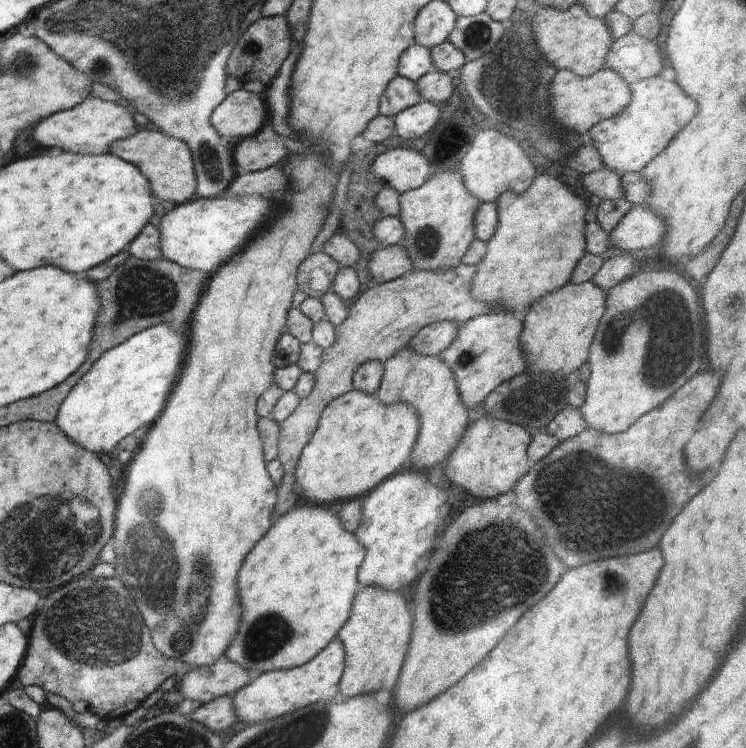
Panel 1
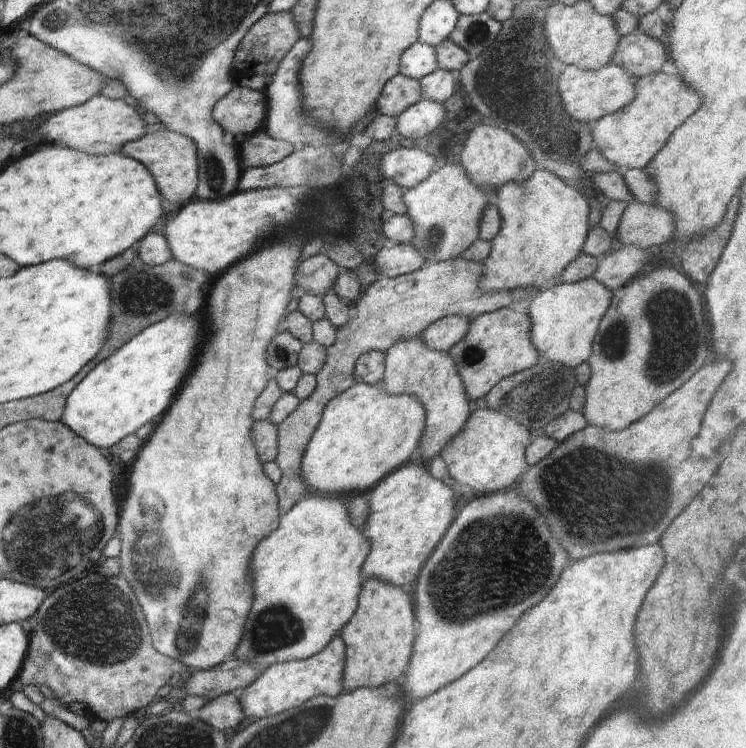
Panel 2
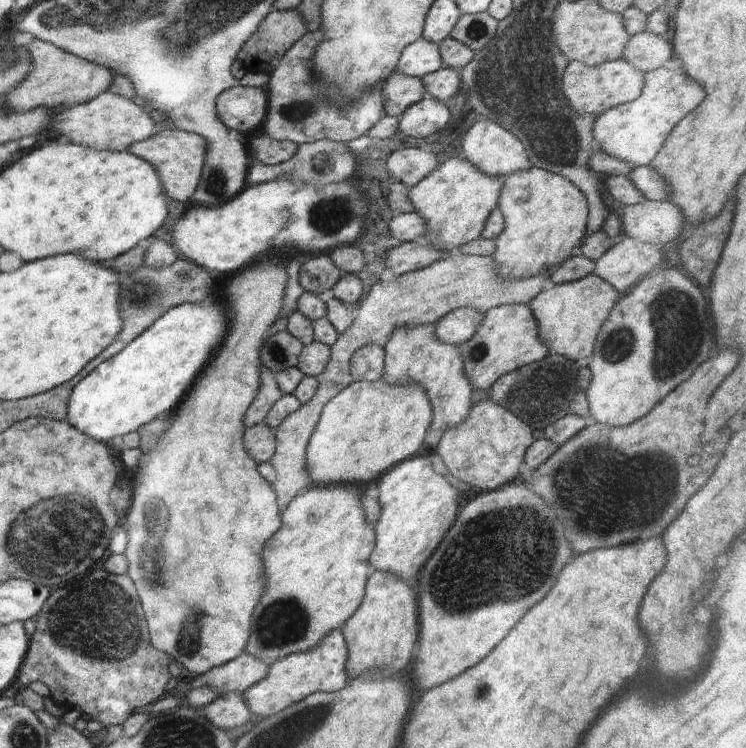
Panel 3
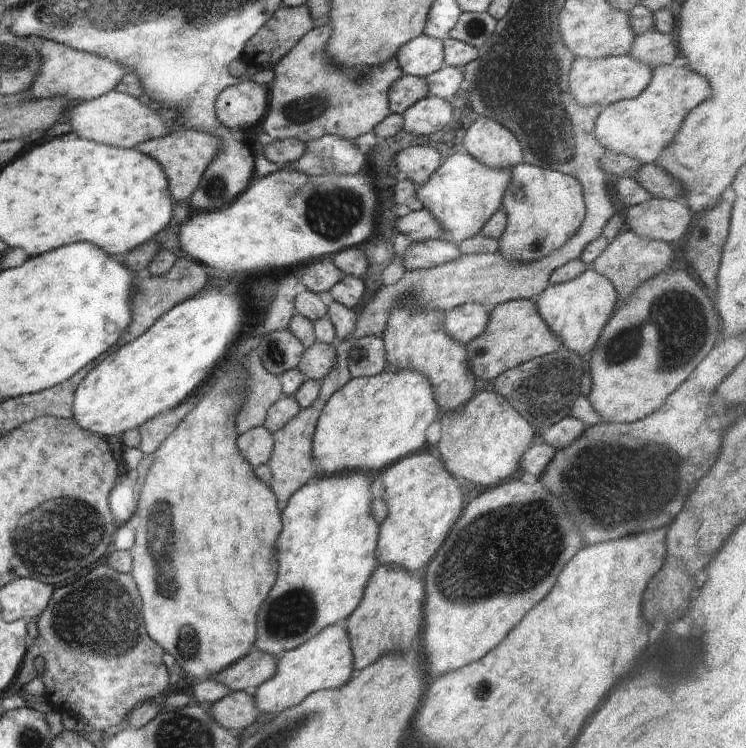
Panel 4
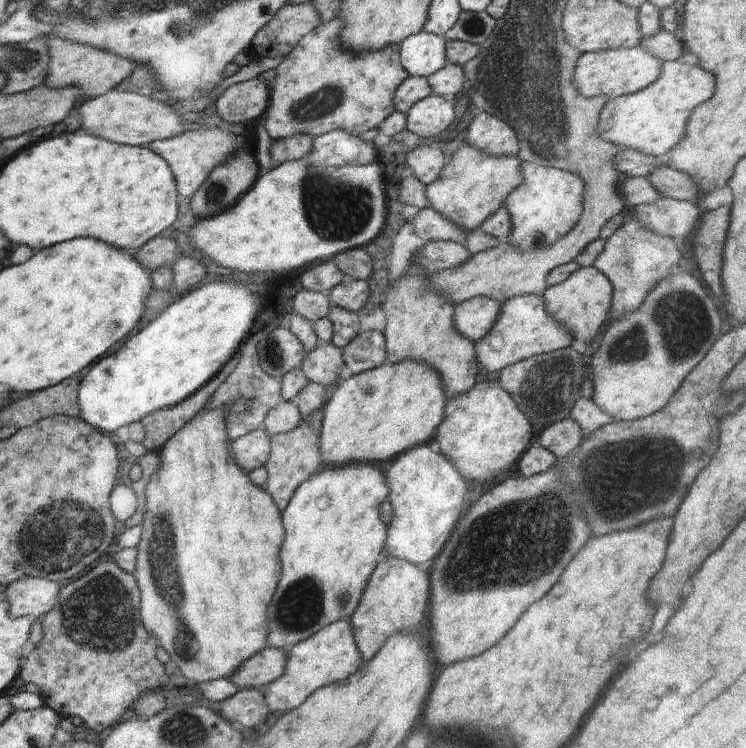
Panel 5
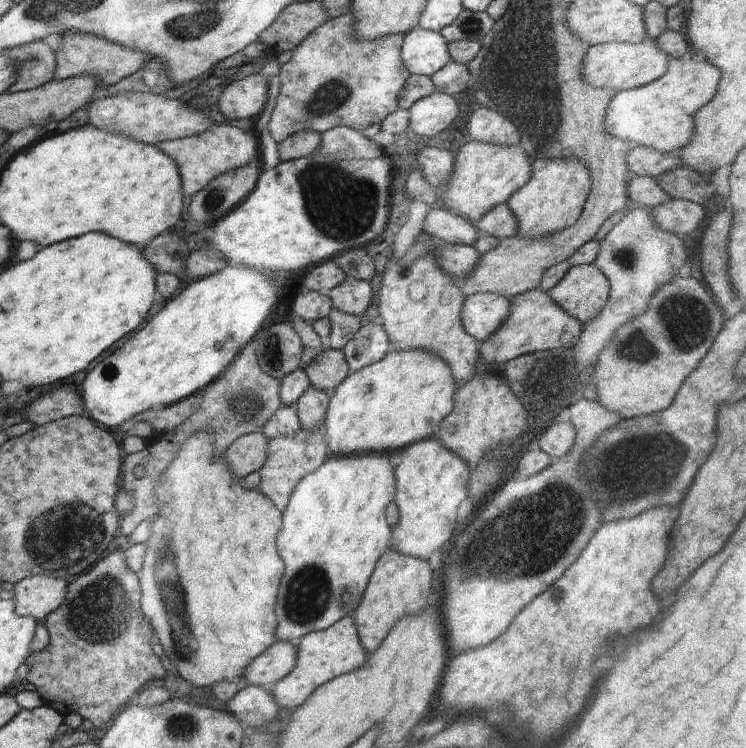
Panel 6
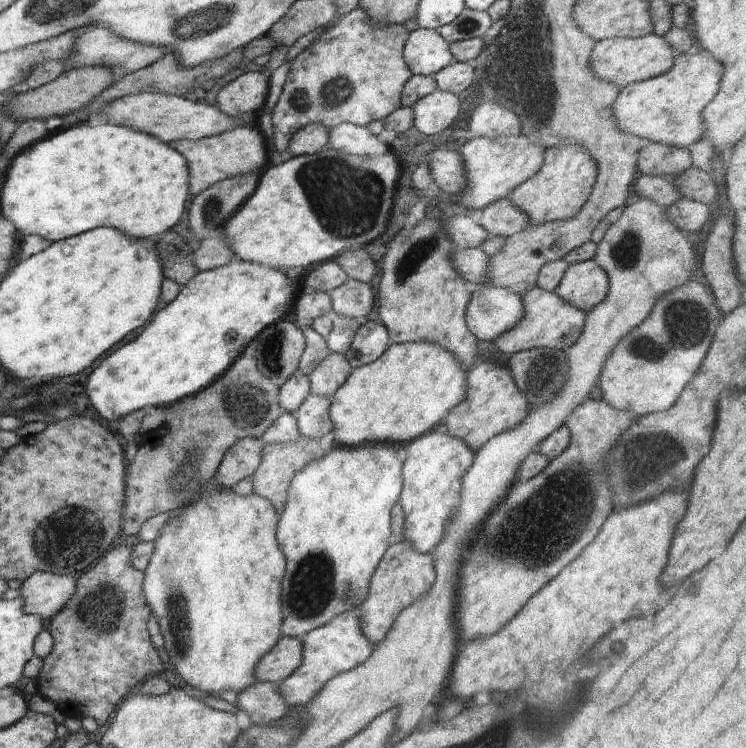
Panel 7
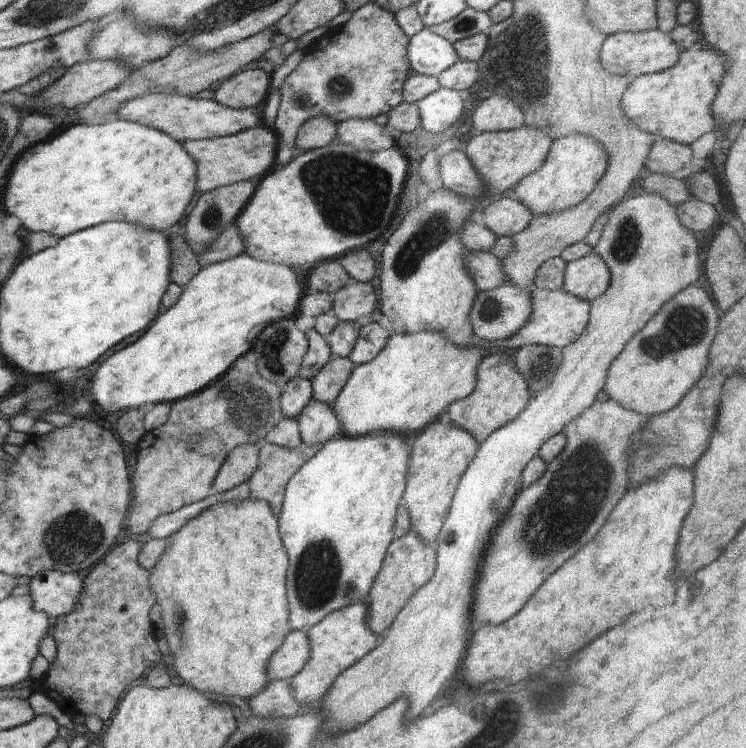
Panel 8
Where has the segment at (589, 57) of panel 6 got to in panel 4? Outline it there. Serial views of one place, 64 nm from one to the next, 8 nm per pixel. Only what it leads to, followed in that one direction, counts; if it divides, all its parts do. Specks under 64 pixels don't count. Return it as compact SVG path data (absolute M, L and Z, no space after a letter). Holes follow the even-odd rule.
M632 54L620 56L606 56L606 58L576 58L568 76L568 90L572 92L574 100L580 104L594 104L594 102L616 102L622 98L634 98L642 94L650 80L652 80L650 66L634 60Z

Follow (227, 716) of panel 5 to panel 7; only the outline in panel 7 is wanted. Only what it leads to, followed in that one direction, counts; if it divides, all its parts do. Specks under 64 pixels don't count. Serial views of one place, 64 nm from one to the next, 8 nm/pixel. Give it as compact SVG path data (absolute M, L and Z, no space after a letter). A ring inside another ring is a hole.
M254 682L238 694L239 710L244 710L255 725L277 724L289 710L277 684Z

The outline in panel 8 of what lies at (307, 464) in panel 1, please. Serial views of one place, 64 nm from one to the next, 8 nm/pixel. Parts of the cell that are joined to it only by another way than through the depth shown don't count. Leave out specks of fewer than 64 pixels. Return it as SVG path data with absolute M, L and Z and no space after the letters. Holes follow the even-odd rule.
M439 329L392 335L385 348L371 362L355 366L348 383L332 405L337 418L340 418L341 431L348 437L364 437L386 431L399 431L409 436L409 432L426 428L438 420L452 402L467 398L476 389L477 369L483 360L479 343L467 347L457 345Z

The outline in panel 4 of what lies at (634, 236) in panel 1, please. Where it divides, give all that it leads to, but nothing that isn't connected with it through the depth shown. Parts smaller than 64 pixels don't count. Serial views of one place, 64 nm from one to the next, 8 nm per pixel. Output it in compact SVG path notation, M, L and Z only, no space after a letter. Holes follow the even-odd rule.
M651 198L642 204L627 208L625 222L629 229L658 242L678 242L687 231L688 224L693 218L692 210L684 200L662 200Z

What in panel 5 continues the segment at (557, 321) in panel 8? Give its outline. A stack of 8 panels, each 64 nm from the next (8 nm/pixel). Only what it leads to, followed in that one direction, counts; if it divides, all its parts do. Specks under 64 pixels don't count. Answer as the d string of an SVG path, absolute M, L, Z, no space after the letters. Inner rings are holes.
M515 296L500 306L498 318L484 338L474 343L476 362L481 374L492 374L504 370L510 364L518 364L531 356L570 347L574 336L546 310L544 298L540 296Z

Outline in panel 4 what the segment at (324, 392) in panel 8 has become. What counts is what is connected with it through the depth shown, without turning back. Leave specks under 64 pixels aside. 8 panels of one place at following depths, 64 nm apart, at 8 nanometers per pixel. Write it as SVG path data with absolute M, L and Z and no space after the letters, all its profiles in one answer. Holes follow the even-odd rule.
M316 341L310 348L304 350L297 368L300 369L305 379L320 382L334 368L336 358L338 358L338 352L336 352L335 344Z

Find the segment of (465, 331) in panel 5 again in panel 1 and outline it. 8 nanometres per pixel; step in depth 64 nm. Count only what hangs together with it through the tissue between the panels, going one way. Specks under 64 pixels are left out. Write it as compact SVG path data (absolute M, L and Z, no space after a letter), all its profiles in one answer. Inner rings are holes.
M435 322L418 330L416 336L408 342L407 347L412 348L420 356L432 356L436 358L444 352L452 340L458 334L458 326L455 322Z

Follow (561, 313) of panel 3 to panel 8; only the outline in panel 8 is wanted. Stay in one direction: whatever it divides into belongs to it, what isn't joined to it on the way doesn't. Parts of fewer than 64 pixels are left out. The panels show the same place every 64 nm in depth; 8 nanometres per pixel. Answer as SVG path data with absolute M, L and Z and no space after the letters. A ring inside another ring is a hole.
M592 249L583 258L567 263L562 289L580 299L592 302L608 290L610 280L608 266Z

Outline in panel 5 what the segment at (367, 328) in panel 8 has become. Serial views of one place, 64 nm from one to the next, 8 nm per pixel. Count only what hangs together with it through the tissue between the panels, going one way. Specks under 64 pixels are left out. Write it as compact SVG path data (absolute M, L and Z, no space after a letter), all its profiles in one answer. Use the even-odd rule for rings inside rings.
M380 330L360 331L341 349L347 375L362 374L388 362L386 339Z

